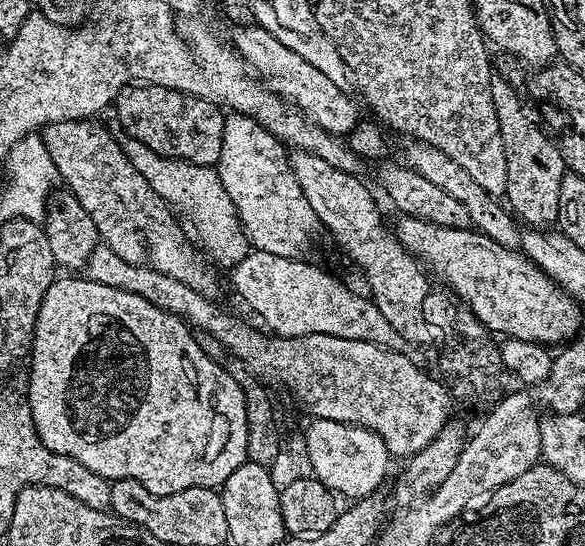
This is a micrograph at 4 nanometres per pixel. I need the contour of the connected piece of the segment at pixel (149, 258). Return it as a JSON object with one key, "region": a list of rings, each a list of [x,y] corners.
{"region":[[[94,119],[61,121],[47,125],[41,134],[61,184],[66,184],[63,186],[69,193],[80,199],[80,207],[84,207],[92,223],[96,223],[101,244],[112,247],[112,251],[128,263],[146,265],[178,279],[200,295],[217,298],[215,266],[203,256],[197,244],[190,245],[186,238],[187,230],[175,210],[156,195],[156,191],[152,191],[152,183],[132,167],[128,155],[118,145],[117,136],[98,123]]]}

